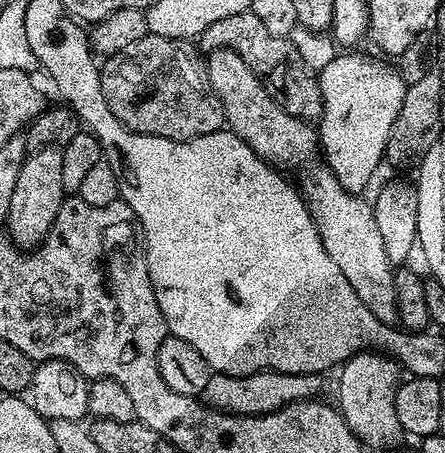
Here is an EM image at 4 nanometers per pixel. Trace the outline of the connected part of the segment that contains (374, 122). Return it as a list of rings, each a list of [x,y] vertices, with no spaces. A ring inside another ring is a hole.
[[[357,51],[341,52],[331,59],[331,72],[325,75],[330,77],[320,78],[323,111],[319,122],[319,149],[339,183],[360,194],[385,161],[387,135],[391,135],[399,107],[403,107],[407,86],[390,62],[388,65],[365,53],[353,53]]]

